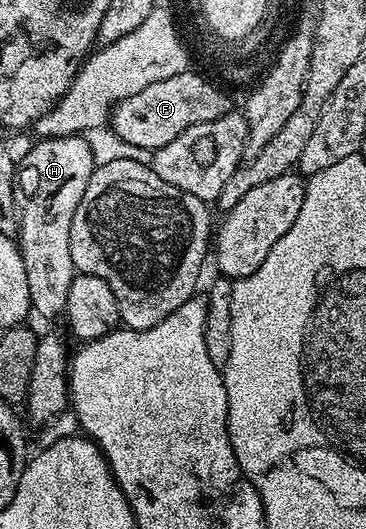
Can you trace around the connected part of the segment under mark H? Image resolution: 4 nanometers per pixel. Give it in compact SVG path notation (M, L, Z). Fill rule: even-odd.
M83 135L49 136L37 139L36 145L19 161L22 174L16 174L16 182L34 186L34 194L38 196L38 204L46 206L46 212L74 212L78 210L78 202L82 202L82 194L86 194L86 186L92 177L94 159L92 148Z

